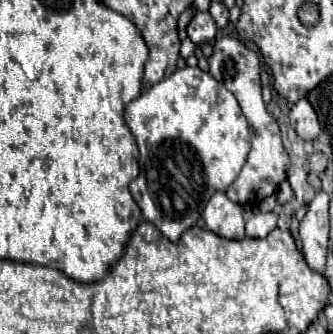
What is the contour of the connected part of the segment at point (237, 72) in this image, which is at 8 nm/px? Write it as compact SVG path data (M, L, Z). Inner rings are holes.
M223 36L215 42L213 46L213 54L209 58L209 74L219 80L221 84L227 86L227 90L231 90L249 122L249 130L251 130L251 150L249 156L239 172L239 176L235 178L235 182L225 190L225 194L241 204L241 206L255 206L259 204L263 198L271 196L279 182L285 180L287 176L287 164L289 158L285 154L285 148L281 144L281 134L279 134L279 126L275 122L275 118L267 112L265 102L261 98L261 88L259 88L259 58L253 50L249 50L241 40L231 38L231 36Z

